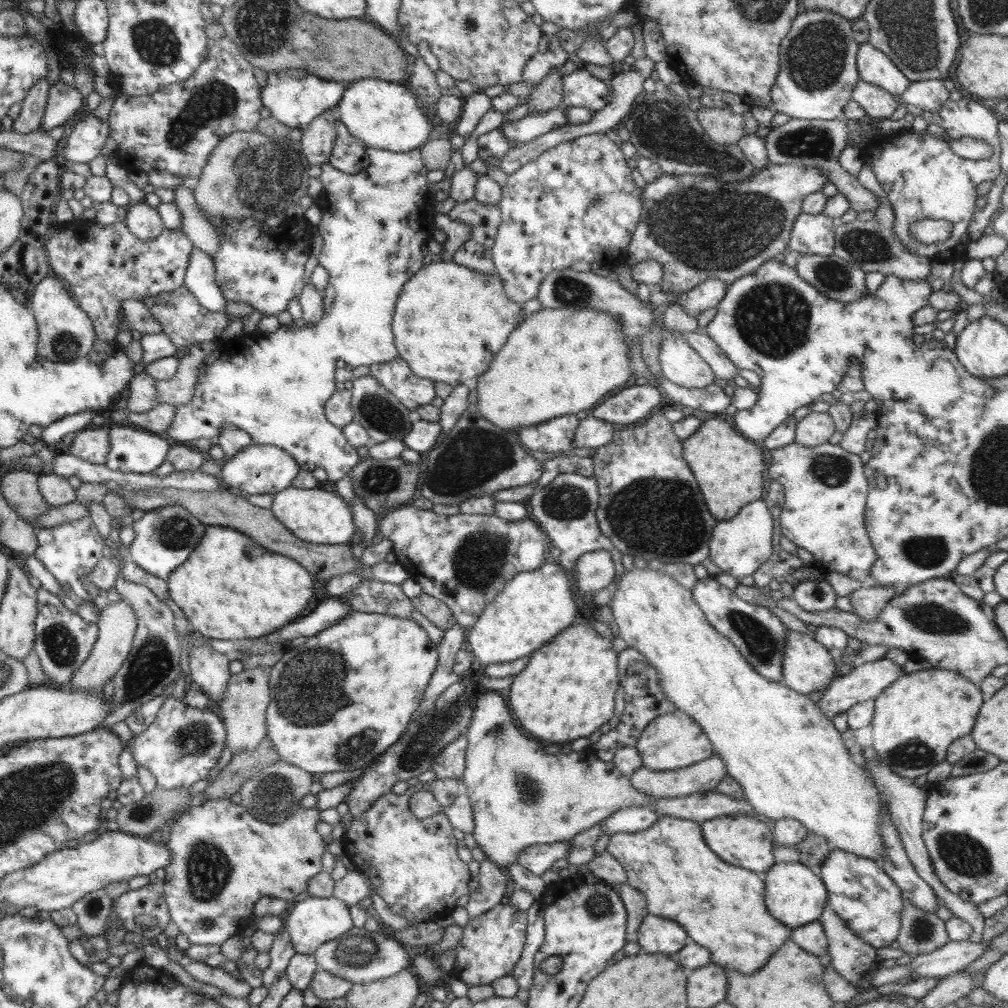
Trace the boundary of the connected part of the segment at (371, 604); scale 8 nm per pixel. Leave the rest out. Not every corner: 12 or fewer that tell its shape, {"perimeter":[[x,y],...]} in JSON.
{"perimeter":[[363,579],[339,598],[352,611],[416,621],[436,644],[444,630],[412,606],[400,584]]}

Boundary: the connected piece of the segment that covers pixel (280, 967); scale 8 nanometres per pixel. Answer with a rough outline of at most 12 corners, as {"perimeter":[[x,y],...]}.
{"perimeter":[[288,933],[276,934],[268,952],[264,987],[274,985],[287,970],[295,950]]}

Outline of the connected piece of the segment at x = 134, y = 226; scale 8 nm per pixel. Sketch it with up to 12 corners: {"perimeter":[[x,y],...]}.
{"perimeter":[[129,205],[124,221],[140,240],[165,229],[156,208]]}

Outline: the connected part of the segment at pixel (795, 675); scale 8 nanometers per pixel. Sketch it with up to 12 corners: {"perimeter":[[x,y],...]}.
{"perimeter":[[787,628],[782,682],[808,696],[837,666],[812,635]]}

